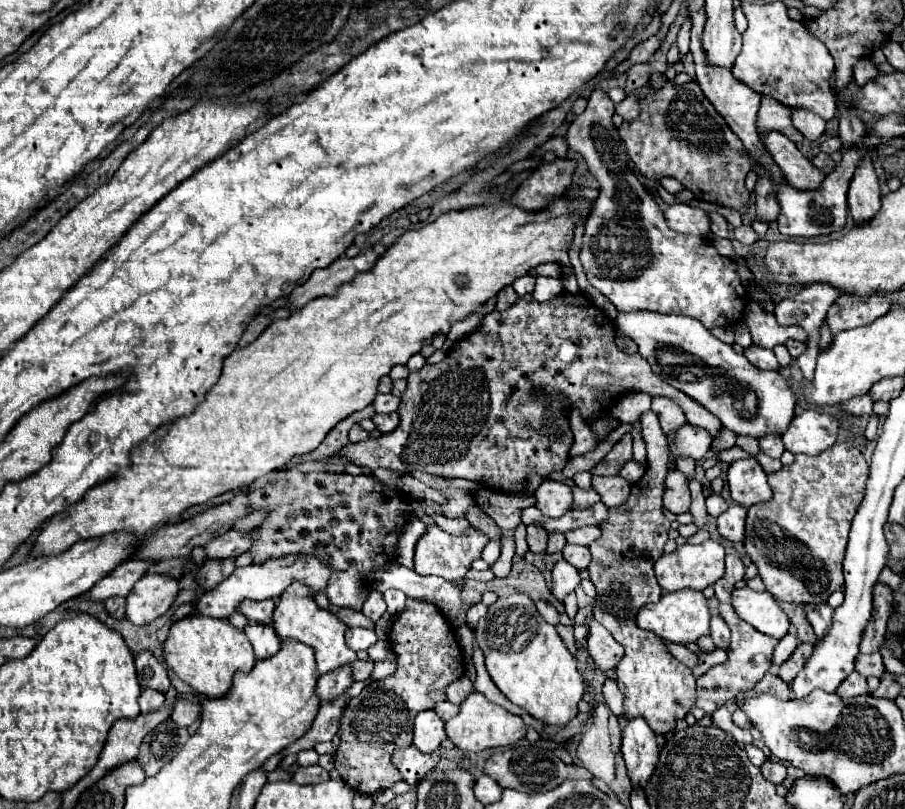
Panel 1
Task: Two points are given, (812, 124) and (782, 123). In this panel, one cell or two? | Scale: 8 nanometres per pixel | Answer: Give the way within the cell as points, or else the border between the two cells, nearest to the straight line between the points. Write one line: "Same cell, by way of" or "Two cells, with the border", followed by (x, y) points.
Two cells, with the border (792, 110), (791, 117), (793, 125), (796, 127), (796, 130), (799, 130), (803, 134), (804, 140)

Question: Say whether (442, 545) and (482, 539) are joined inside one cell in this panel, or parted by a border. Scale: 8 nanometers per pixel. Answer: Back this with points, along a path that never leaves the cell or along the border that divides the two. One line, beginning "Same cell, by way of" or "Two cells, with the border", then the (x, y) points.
Same cell, by way of (453, 554), (464, 559)

